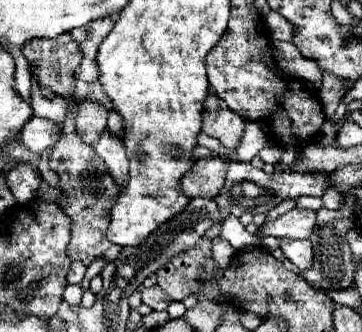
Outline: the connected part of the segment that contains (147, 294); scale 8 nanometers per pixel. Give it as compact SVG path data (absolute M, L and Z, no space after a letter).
M149 287L141 291L141 299L147 307L155 309L155 311L163 311L169 307L169 297L165 295L165 291L161 291L161 287Z

